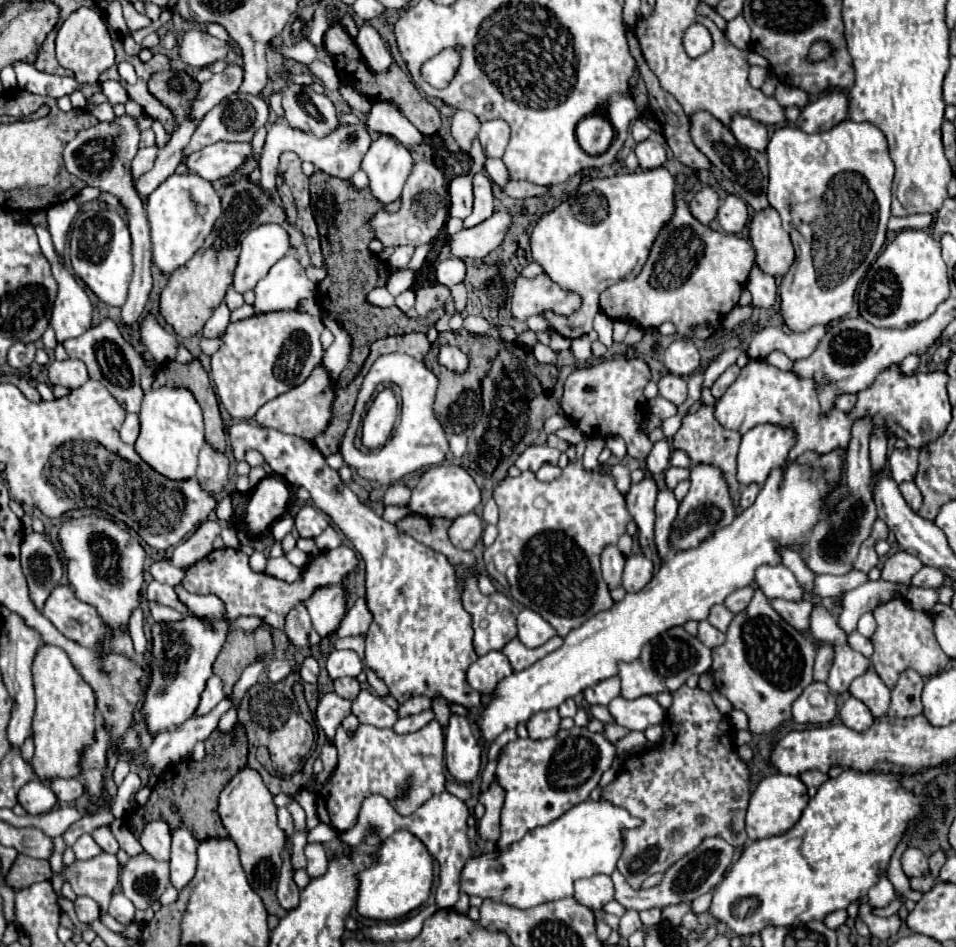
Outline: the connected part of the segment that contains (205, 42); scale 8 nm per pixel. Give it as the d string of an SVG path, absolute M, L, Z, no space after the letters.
M192 28L178 38L178 54L184 64L204 68L216 60L222 60L228 54L228 44L208 32Z

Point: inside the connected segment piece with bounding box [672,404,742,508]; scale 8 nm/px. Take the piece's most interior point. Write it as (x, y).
(706, 442)

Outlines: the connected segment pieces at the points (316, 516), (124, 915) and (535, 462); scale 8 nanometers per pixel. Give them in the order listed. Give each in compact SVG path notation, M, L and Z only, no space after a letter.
M308 504L296 514L296 530L298 530L300 538L318 536L328 524L330 524L328 516L322 510L318 510L314 506L308 506Z
M114 892L112 900L110 900L110 908L108 914L114 916L118 922L128 924L134 918L134 904L130 904L130 900L122 894L122 892Z
M536 444L536 446L526 448L526 452L522 452L522 456L516 460L516 468L518 470L532 470L532 472L536 472L546 462L556 464L558 456L560 456L560 450L550 448L548 444L540 444L540 446Z

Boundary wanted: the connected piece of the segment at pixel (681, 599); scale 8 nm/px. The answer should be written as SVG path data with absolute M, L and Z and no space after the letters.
M806 452L790 464L786 476L780 468L774 468L756 502L742 510L730 526L714 532L698 548L672 554L674 558L666 560L640 592L626 594L626 598L610 610L598 612L598 616L574 628L558 650L534 662L530 668L502 678L476 720L482 738L494 742L506 728L528 724L536 712L558 708L566 698L574 698L586 688L616 676L616 664L620 660L636 660L642 646L658 634L674 626L684 626L688 620L706 620L714 604L722 604L726 596L754 580L758 566L780 564L776 542L794 548L802 546L806 532L810 532L822 516L824 496L838 478L840 458L832 462L832 454L818 456Z

